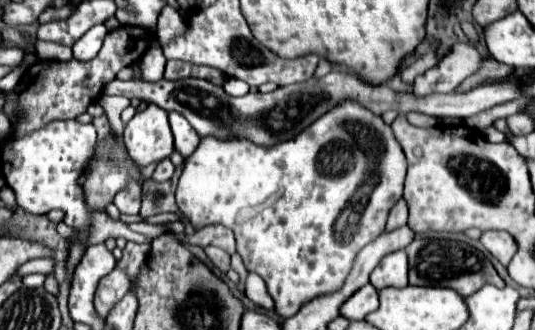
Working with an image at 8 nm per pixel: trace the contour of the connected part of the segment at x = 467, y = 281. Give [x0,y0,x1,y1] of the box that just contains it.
[405,239,505,297]

